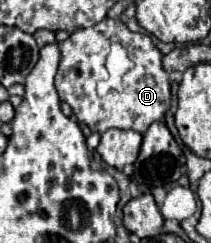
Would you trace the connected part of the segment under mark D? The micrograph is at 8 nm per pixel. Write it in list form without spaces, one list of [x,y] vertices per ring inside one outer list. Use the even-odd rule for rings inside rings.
[[[103,18],[99,24],[91,28],[83,28],[73,32],[65,42],[59,44],[61,50],[61,62],[59,72],[55,76],[55,86],[65,100],[79,122],[85,122],[93,132],[103,134],[109,128],[131,128],[141,134],[147,132],[147,128],[153,122],[159,122],[165,118],[165,112],[171,104],[171,80],[167,72],[163,70],[161,58],[163,54],[155,48],[151,38],[147,34],[131,32],[121,20]],[[113,42],[121,42],[129,58],[135,62],[135,70],[125,72],[123,76],[123,90],[109,90],[105,96],[97,94],[97,82],[107,80],[107,68],[105,58],[109,54],[109,46]]]

